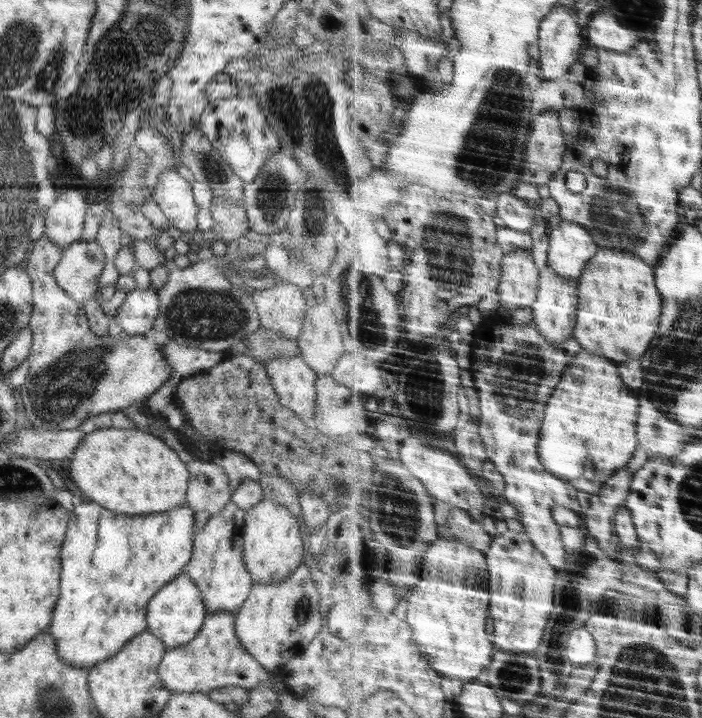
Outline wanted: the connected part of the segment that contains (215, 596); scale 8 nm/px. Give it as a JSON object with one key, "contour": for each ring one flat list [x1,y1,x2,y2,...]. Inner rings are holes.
{"contour":[[230,501,220,512,211,515,194,535,192,556,182,574,188,576,200,590,208,614,228,612,236,616,250,595,254,583,242,560,244,516,246,511]]}

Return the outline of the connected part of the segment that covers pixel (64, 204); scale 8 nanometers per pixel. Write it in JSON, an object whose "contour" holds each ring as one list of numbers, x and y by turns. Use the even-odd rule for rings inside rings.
{"contour":[[76,188,58,193,56,201,46,208,45,236,50,243,63,250,80,240,88,201]]}

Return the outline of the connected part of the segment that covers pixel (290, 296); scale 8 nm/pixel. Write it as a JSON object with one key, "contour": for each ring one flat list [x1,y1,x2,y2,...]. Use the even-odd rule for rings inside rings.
{"contour":[[278,284,268,289,248,290,256,306,260,326,288,339,298,340,306,301,294,284]]}

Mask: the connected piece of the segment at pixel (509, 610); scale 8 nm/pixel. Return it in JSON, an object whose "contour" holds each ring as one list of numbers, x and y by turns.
{"contour":[[508,532,496,540,492,550,488,551,488,564,491,570,491,596,492,596,492,622,494,622,494,636,496,636,496,646,508,652,534,652,540,648,544,640,544,632,551,622,554,614,554,590,556,590,559,580,559,570,556,570,544,552,540,552,532,538,520,532]]}

